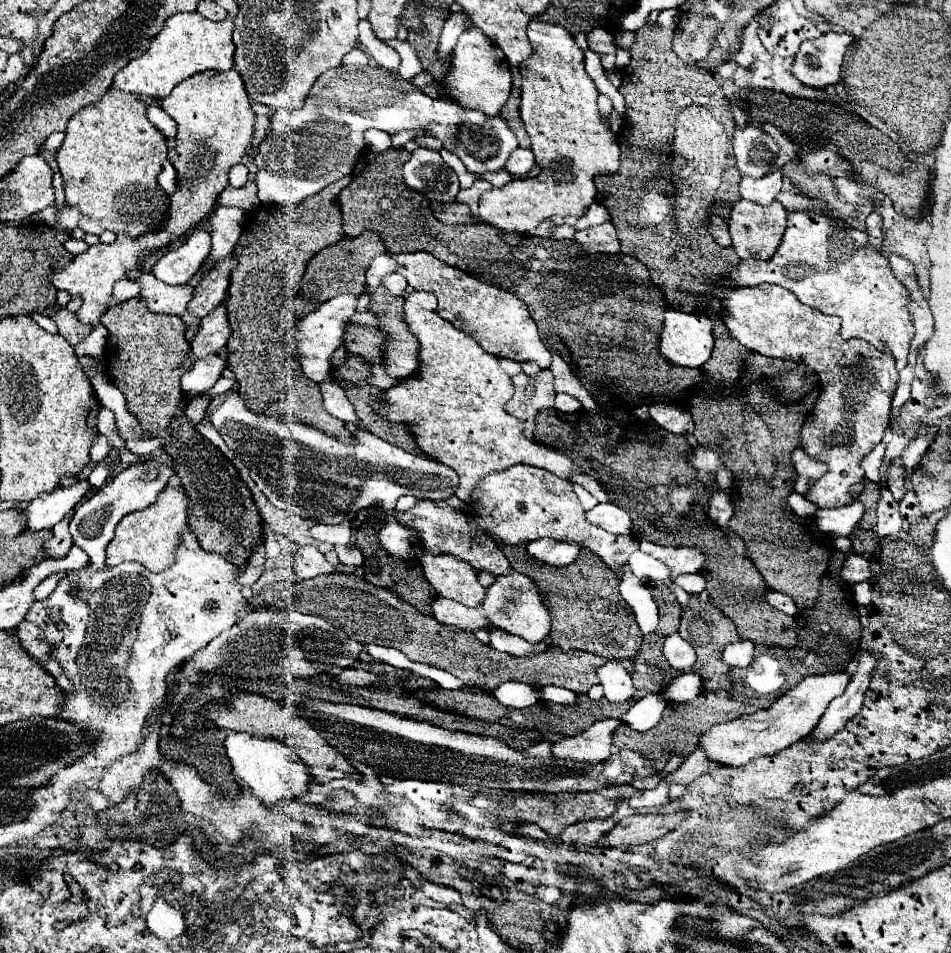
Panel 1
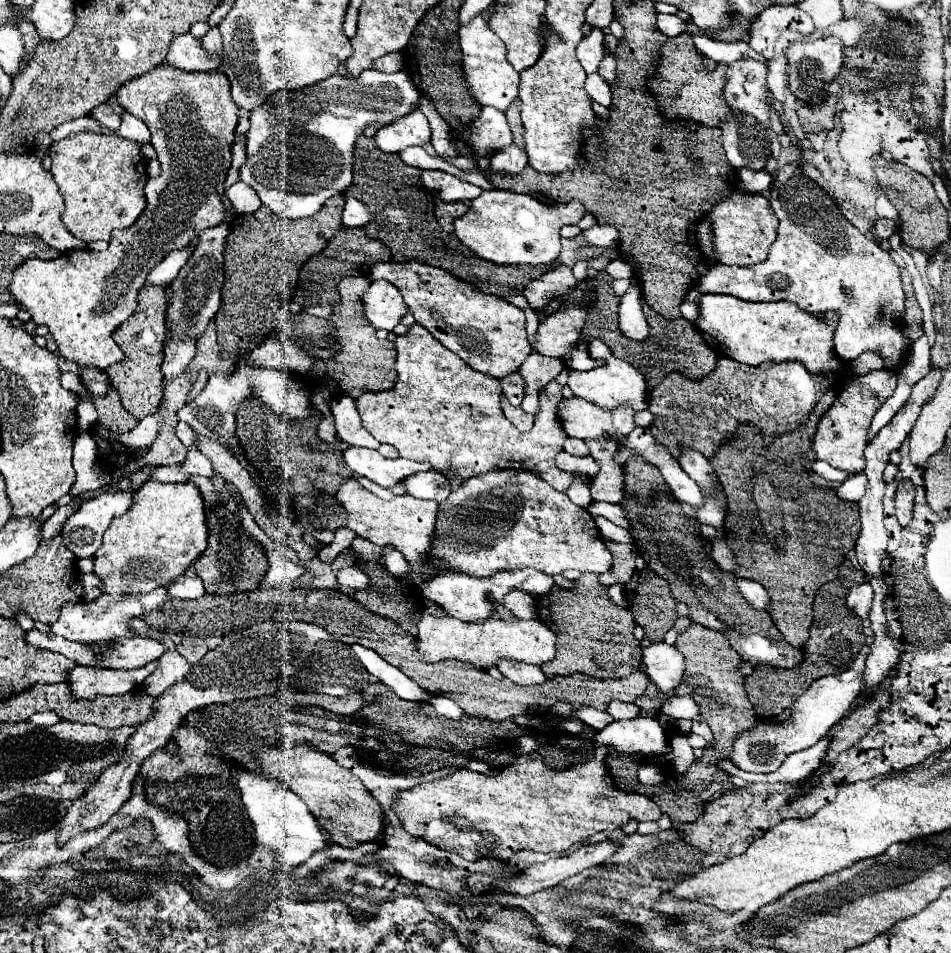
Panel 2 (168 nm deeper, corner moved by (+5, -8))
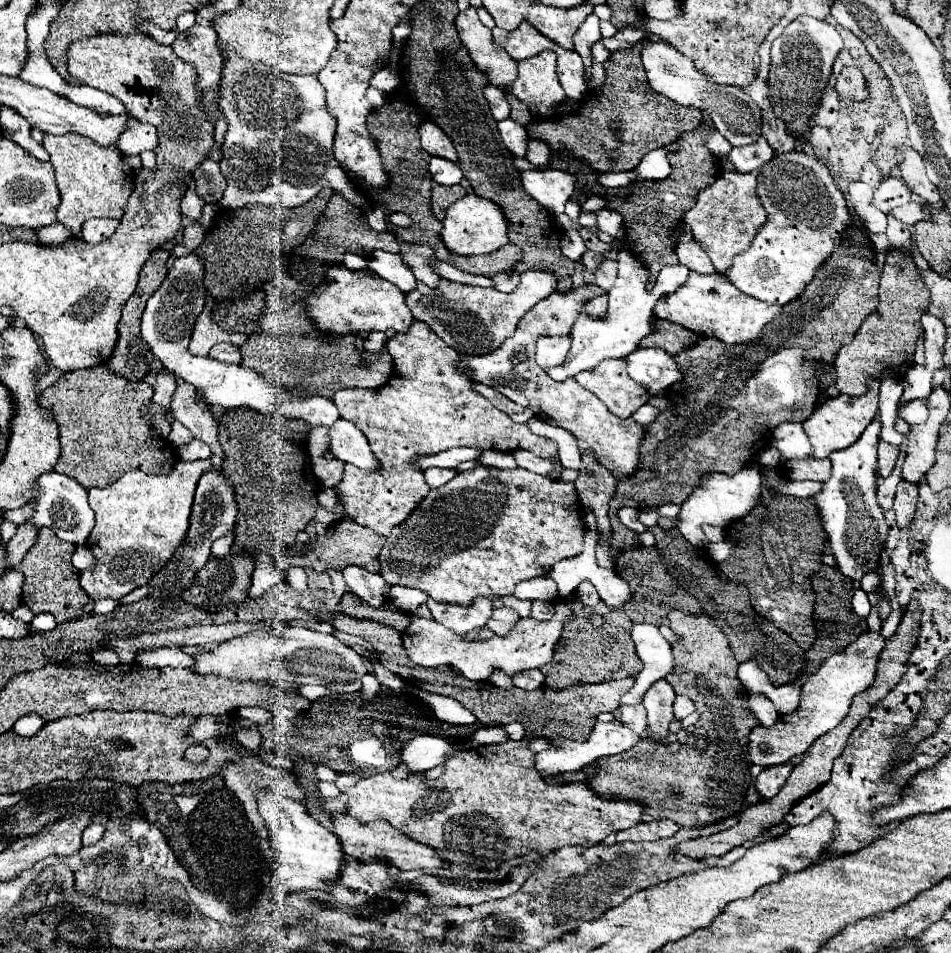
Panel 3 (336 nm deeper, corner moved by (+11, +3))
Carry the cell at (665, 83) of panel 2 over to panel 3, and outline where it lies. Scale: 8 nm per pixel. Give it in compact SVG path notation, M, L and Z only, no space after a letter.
M642 43L634 45L632 49L622 49L614 51L610 59L604 63L606 79L604 83L594 91L590 89L582 103L578 103L576 111L570 115L564 115L560 119L550 119L550 121L532 121L526 125L526 131L530 137L544 141L552 153L556 155L566 155L570 159L578 159L594 171L630 171L634 169L640 159L650 153L652 149L664 147L676 139L682 137L682 133L694 131L702 123L702 111L694 107L682 107L674 101L666 101L666 97L654 93L646 81L646 71L640 61L640 47Z

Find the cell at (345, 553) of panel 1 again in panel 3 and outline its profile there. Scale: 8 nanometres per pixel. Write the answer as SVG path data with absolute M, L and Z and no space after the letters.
M354 565L346 567L344 579L346 579L350 591L356 597L360 597L364 603L368 603L370 607L382 607L388 591L390 591L386 581L378 573L370 573L362 567L354 567Z

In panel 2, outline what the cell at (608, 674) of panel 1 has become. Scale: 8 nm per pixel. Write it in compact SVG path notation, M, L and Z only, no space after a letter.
M612 700L606 708L606 712L614 718L614 720L632 720L640 714L638 706L636 704L624 704L624 702L616 702Z

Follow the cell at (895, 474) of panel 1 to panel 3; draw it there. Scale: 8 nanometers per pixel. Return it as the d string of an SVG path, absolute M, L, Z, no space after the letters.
M900 481L898 491L896 491L896 499L894 499L896 525L900 529L904 529L904 527L908 527L912 523L914 511L916 511L916 503L918 503L918 487L914 483Z

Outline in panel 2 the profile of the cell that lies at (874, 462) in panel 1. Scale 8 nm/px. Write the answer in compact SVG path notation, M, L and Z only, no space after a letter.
M858 472L858 474L852 474L846 482L840 484L838 488L838 496L844 498L844 500L852 500L852 502L858 502L866 492L866 480L864 480L864 472Z

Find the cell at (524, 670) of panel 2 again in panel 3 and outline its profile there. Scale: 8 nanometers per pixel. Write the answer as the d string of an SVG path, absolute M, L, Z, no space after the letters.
M540 669L522 671L522 673L518 673L518 677L514 677L512 681L514 681L514 687L526 689L526 691L534 691L534 689L540 689L540 687L544 685L544 677L542 677Z

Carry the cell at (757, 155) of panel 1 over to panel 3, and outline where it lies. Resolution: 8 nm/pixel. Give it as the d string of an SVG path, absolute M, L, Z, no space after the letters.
M654 37L646 39L642 45L642 51L640 51L640 59L642 59L644 71L646 71L648 83L656 93L676 101L678 105L696 107L702 113L708 113L714 121L714 127L730 141L730 145L734 145L734 147L750 145L762 133L760 109L758 109L756 101L744 89L714 83L710 75L698 71L694 67L694 63L668 41L654 39Z

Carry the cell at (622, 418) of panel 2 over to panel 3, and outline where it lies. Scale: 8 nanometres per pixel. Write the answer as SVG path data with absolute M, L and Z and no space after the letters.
M626 359L602 361L596 369L578 373L576 381L584 389L592 391L608 411L620 419L630 417L652 397L626 373Z

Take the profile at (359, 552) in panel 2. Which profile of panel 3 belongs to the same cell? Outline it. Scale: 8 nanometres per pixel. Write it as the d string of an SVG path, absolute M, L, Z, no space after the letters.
M342 519L342 521L332 523L326 529L324 535L316 535L316 541L314 541L312 547L306 547L302 553L296 553L288 559L278 559L276 561L276 571L278 571L278 577L280 577L282 583L286 583L286 579L288 579L288 569L290 567L310 567L318 573L324 573L324 571L330 571L330 569L342 571L348 565L358 565L358 567L368 569L370 573L378 573L380 571L378 553L380 553L384 541L386 541L386 537L374 533L372 529L366 529L358 523L354 523L352 519Z

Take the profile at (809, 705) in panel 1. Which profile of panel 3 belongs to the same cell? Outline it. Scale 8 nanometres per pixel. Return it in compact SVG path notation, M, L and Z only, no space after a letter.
M866 631L852 645L848 645L844 649L844 653L830 655L816 673L806 677L806 681L802 685L802 695L800 695L802 697L800 707L790 715L780 715L774 727L770 727L770 729L756 727L750 733L748 747L750 747L752 763L762 765L762 767L782 765L782 763L790 761L790 757L794 757L794 755L804 755L818 737L822 737L824 733L834 729L846 717L854 695L862 693L864 689L868 689L872 685L872 681L876 677L878 657L884 649L884 641L886 639L882 637L882 633Z

